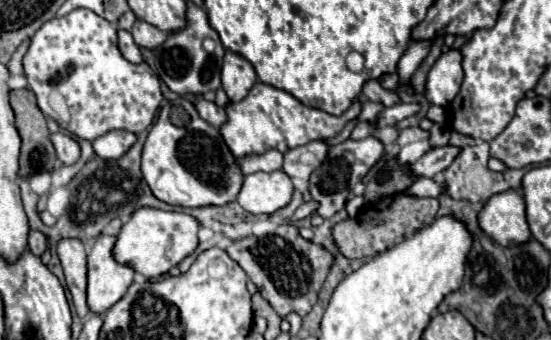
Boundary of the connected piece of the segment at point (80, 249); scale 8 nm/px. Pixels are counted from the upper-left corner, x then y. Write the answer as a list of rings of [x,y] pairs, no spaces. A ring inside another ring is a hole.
[[[62,239],[58,243],[58,257],[64,267],[66,285],[72,293],[72,301],[78,317],[86,317],[90,313],[86,303],[86,287],[88,287],[88,267],[86,267],[86,247],[78,239]]]

